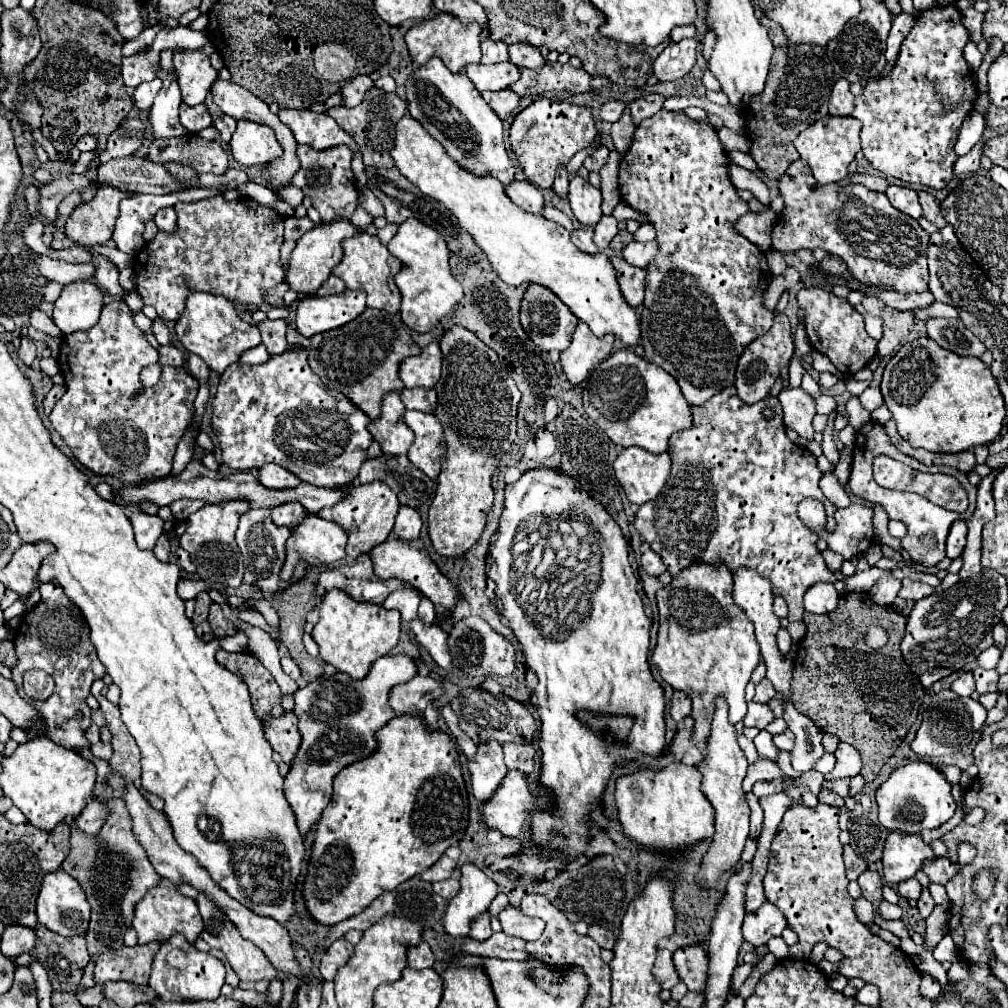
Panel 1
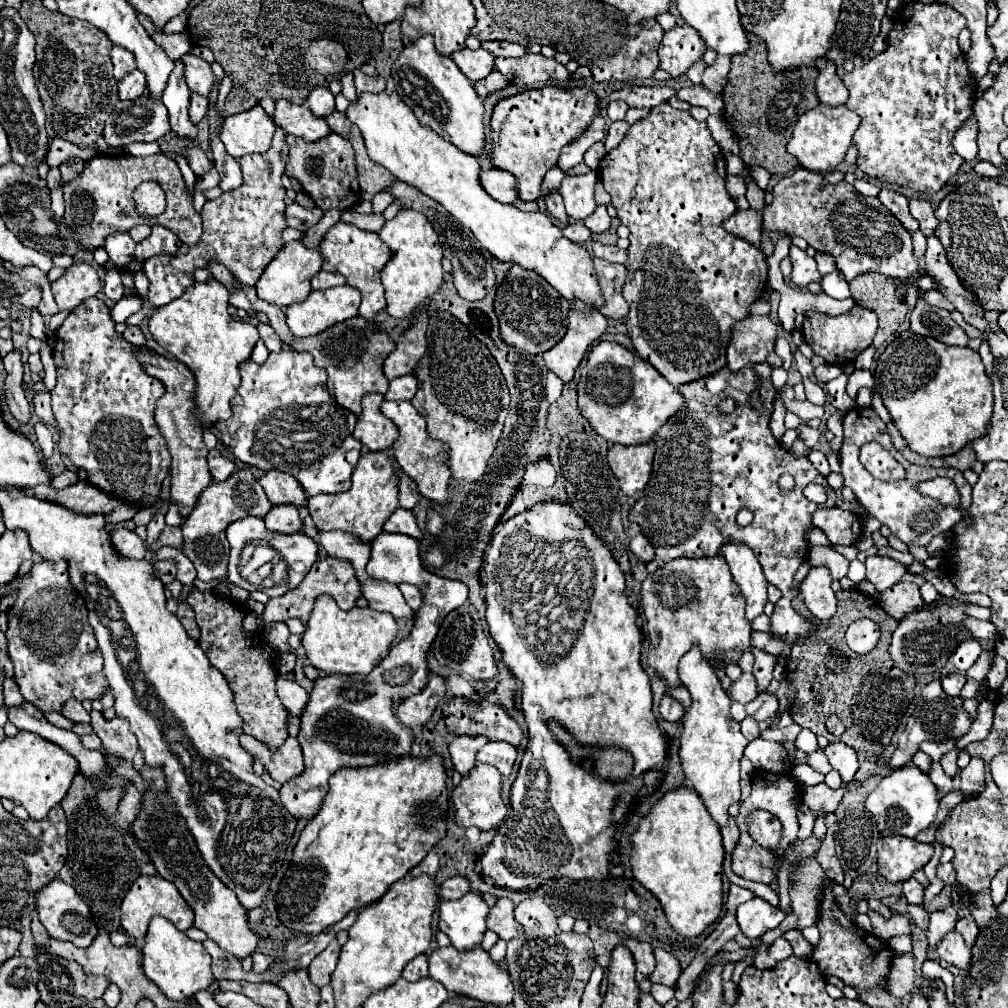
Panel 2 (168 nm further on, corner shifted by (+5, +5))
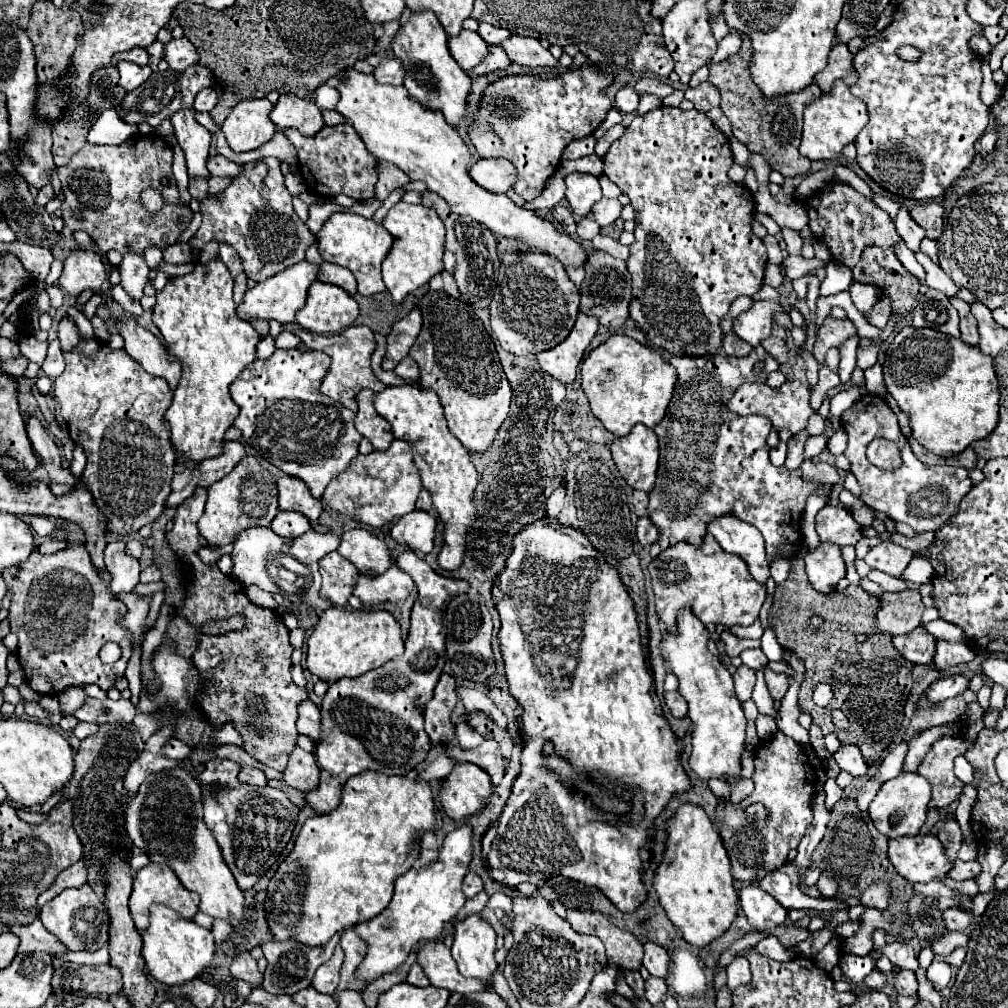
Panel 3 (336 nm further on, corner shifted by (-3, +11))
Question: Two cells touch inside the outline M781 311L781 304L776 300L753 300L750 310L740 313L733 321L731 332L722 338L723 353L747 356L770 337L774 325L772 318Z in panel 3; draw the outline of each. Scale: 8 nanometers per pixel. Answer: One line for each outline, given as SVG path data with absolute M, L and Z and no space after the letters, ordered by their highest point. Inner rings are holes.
M753 300L750 310L735 318L731 332L755 348L770 337L774 325L772 318L781 311L781 304L776 300Z
M729 332L729 334L727 333L724 338L722 338L721 347L723 353L737 357L747 356L753 350L752 346L744 343L744 341L742 341L737 334L734 334L734 332Z

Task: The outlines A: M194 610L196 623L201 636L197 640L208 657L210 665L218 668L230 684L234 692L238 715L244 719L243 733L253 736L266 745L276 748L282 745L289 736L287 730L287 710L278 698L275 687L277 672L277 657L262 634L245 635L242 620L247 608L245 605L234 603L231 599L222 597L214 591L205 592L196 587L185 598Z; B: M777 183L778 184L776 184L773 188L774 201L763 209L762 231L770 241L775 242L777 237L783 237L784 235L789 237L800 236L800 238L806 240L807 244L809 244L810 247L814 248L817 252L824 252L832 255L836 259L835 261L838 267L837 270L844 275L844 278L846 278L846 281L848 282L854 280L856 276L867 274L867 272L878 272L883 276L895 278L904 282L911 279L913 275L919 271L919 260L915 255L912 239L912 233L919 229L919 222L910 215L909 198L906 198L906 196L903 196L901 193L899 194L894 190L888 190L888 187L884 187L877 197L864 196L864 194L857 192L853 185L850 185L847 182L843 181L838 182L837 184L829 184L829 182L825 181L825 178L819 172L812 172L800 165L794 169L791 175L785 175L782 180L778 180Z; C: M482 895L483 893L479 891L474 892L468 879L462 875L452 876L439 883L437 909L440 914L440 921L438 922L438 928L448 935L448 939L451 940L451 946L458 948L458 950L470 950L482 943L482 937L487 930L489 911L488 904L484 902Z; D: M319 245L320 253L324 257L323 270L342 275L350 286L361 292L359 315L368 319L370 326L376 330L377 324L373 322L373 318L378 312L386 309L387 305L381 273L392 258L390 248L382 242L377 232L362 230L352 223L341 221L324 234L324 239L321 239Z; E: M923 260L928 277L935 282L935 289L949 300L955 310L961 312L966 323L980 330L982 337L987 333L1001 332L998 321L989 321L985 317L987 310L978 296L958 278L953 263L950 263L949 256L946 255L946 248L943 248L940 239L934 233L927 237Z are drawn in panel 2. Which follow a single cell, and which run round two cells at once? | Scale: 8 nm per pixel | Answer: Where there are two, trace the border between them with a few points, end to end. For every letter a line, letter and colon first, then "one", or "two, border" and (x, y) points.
A: one
B: two, border (876, 197), (893, 215), (911, 233)
C: two, border (470, 889), (456, 899), (448, 898), (439, 901)
D: one
E: one

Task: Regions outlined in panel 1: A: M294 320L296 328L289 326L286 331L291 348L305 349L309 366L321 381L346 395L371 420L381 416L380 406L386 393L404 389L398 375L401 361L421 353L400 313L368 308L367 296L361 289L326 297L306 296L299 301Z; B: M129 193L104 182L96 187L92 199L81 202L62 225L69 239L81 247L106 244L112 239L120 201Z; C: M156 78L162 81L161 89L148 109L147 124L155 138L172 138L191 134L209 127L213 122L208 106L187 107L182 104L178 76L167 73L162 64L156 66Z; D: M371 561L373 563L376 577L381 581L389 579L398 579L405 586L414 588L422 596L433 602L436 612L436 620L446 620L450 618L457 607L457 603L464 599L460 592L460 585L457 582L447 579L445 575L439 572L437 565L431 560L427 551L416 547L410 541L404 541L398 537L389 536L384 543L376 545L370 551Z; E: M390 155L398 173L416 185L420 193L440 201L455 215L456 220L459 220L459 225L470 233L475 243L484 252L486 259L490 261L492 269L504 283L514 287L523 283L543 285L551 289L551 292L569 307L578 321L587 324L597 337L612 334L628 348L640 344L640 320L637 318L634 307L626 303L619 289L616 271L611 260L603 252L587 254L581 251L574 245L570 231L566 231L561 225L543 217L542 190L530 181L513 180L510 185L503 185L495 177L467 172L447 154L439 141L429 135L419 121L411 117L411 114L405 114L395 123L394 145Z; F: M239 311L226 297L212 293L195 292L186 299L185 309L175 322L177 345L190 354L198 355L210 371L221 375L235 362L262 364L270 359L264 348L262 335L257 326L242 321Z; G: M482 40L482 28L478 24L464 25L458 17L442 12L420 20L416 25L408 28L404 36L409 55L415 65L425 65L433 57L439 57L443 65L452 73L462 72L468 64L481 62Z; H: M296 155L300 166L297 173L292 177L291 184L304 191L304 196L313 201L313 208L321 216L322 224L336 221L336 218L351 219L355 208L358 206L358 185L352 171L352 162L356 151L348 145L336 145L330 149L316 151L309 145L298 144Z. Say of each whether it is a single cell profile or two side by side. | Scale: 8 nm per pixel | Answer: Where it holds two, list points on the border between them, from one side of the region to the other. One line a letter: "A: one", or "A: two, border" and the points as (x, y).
A: two, border (367, 307), (361, 314), (350, 321), (309, 337), (300, 334), (296, 328)
B: one
C: two, border (181, 103), (179, 106), (179, 122), (191, 132)
D: one
E: two, border (504, 185), (504, 193), (510, 200), (529, 212), (541, 214)
F: two, border (261, 343), (249, 348), (238, 361)
G: one
H: one

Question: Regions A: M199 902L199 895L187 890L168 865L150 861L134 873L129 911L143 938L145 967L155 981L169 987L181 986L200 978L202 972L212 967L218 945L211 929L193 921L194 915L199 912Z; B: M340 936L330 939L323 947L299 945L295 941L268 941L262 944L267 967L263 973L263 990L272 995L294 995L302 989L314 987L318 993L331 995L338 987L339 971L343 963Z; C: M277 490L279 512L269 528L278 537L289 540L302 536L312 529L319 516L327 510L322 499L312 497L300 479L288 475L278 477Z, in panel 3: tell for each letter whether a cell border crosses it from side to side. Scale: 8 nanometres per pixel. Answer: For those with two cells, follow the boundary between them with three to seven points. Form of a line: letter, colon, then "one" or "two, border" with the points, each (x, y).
A: two, border (192, 919), (184, 917), (164, 903), (155, 903), (148, 910), (147, 927), (140, 932)
B: two, border (338, 945), (326, 961), (313, 973), (311, 986)
C: two, border (279, 511), (299, 512), (313, 524)

